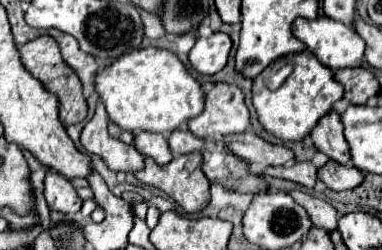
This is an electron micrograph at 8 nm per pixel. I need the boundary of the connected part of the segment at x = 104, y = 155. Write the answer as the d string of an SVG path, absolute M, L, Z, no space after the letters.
M99 103L95 109L95 117L87 121L81 133L81 143L87 153L99 155L111 171L139 171L143 169L143 155L127 143L119 139L111 139L107 133L109 117L105 113L105 105Z

